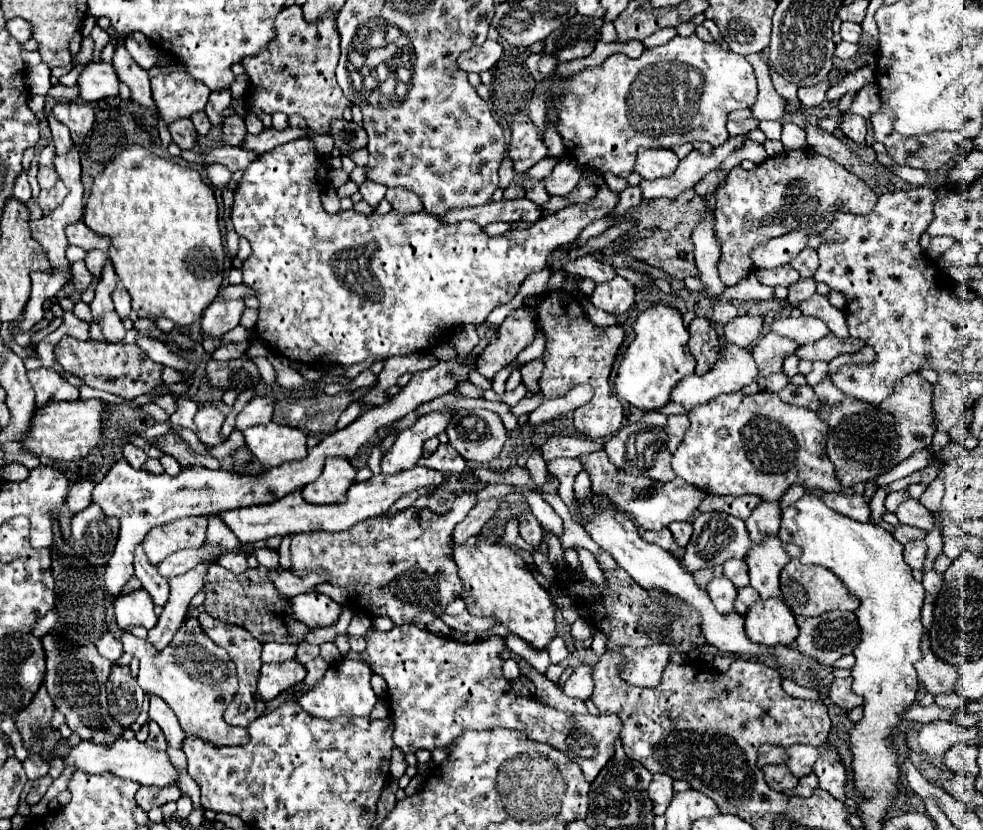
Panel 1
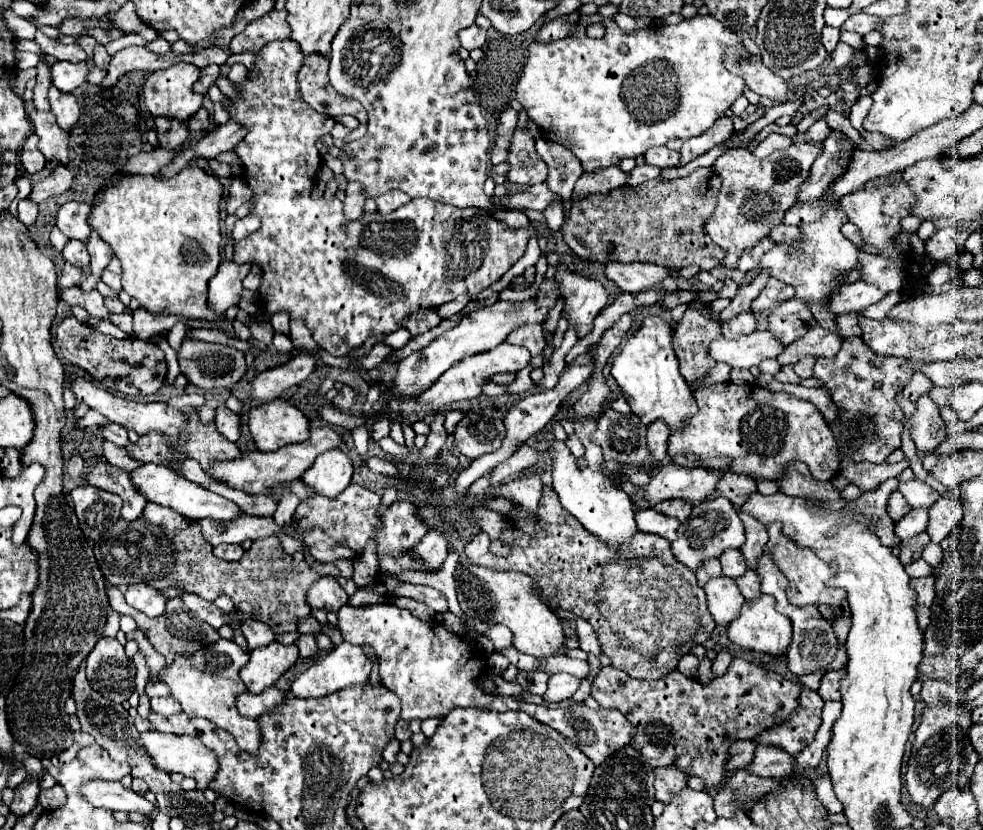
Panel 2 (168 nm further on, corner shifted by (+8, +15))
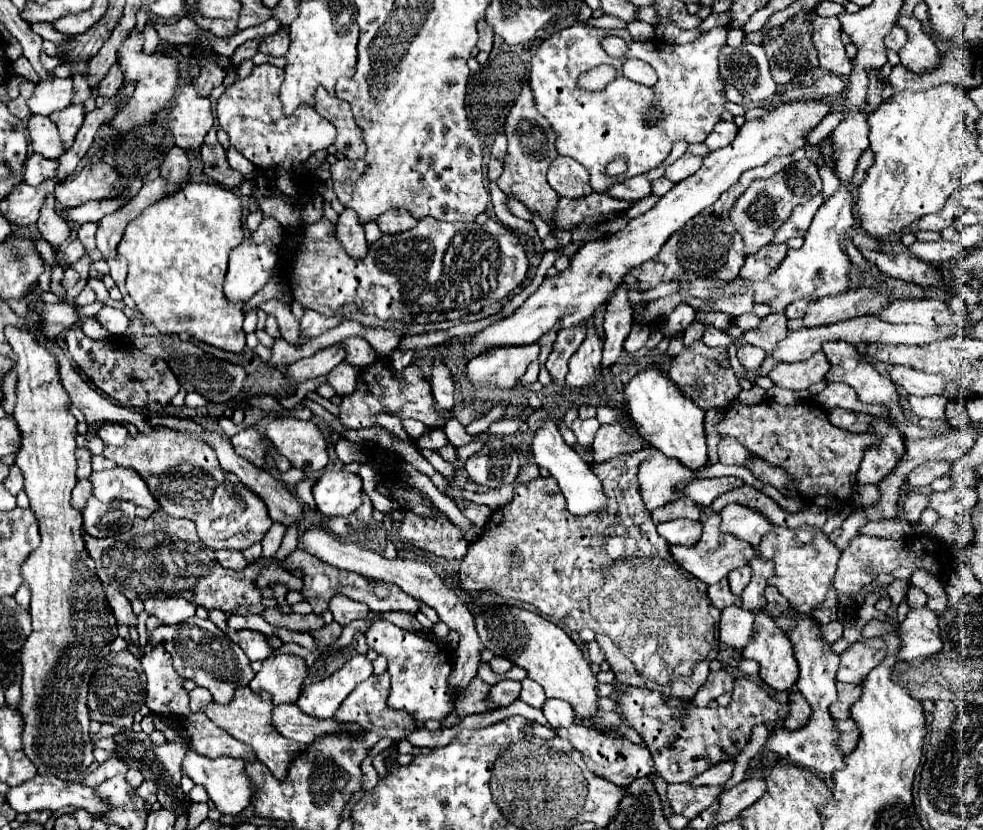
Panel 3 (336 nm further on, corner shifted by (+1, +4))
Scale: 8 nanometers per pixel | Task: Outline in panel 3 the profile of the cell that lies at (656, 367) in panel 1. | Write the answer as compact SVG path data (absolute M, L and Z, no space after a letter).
M647 368L631 378L625 388L627 412L639 434L665 456L677 458L689 470L699 470L707 466L707 444L703 432L703 416L705 412L695 406L693 400L685 398L679 388L657 368Z

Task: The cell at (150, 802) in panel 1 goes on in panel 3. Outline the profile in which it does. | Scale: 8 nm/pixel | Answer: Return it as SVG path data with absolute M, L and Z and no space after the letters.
M143 780L143 784L137 788L137 794L147 802L147 804L153 804L157 802L157 786L153 780Z

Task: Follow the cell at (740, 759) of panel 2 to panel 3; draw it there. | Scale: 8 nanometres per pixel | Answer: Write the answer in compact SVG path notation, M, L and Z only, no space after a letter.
M723 762L723 764L717 764L713 768L709 768L707 772L695 776L695 780L691 780L689 784L691 786L711 786L711 784L725 784L733 772L733 766L735 762Z

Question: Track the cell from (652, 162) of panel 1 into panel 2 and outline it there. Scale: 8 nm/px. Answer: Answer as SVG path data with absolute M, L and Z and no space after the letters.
M652 147L648 149L648 153L644 153L644 159L650 165L666 169L666 167L676 167L680 163L680 153L668 147Z

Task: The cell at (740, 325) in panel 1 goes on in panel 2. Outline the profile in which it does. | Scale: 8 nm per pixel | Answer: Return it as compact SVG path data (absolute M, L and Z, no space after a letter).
M742 311L736 317L722 321L722 335L730 337L730 339L734 339L738 335L748 335L754 329L756 329L756 319L750 311Z

